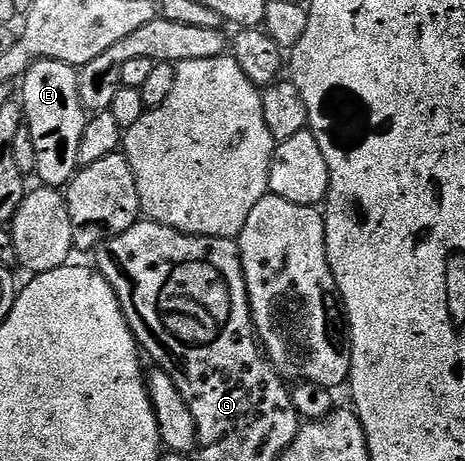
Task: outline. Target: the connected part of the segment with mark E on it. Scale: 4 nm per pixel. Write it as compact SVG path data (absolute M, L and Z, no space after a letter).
M42 59L22 77L23 119L29 128L36 150L35 173L47 188L61 189L69 184L79 165L80 141L83 138L88 112L81 100L77 69L55 59Z

